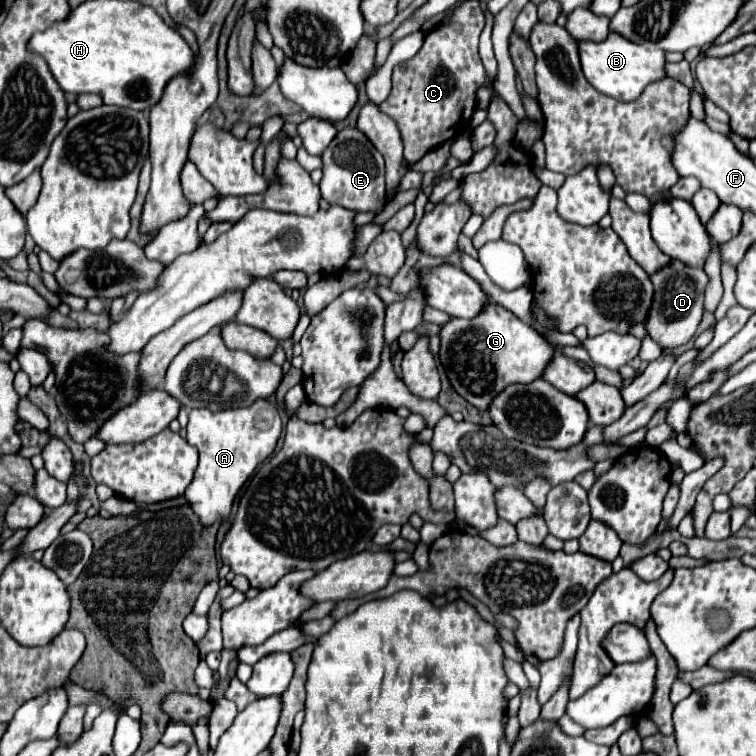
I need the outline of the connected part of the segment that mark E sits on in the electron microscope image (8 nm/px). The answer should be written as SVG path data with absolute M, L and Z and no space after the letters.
M344 128L322 156L322 198L334 206L354 212L380 212L386 206L386 176L382 154L358 128Z

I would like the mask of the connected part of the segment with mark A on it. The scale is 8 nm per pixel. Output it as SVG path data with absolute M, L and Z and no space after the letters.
M256 400L248 408L228 408L220 412L212 412L208 408L202 410L190 410L188 420L188 442L198 448L198 468L194 472L192 482L186 488L186 500L194 506L194 512L200 516L202 524L212 524L216 520L226 520L234 502L234 496L242 488L242 484L248 480L248 476L256 470L260 462L264 462L276 448L276 442L282 432L282 422L276 406L268 400Z

